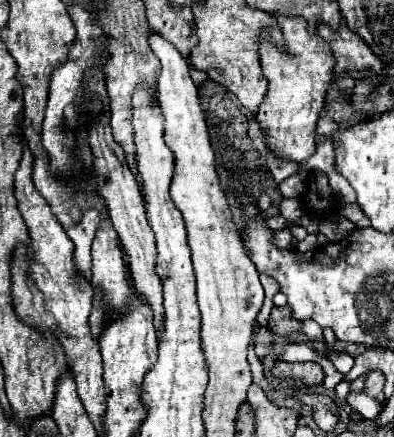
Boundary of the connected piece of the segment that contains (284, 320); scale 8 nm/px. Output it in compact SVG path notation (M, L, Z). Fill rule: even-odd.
M285 306L285 308L273 308L273 312L271 312L271 326L273 326L273 330L277 334L289 336L293 332L299 332L301 322L293 320L291 314L287 314L287 306Z

